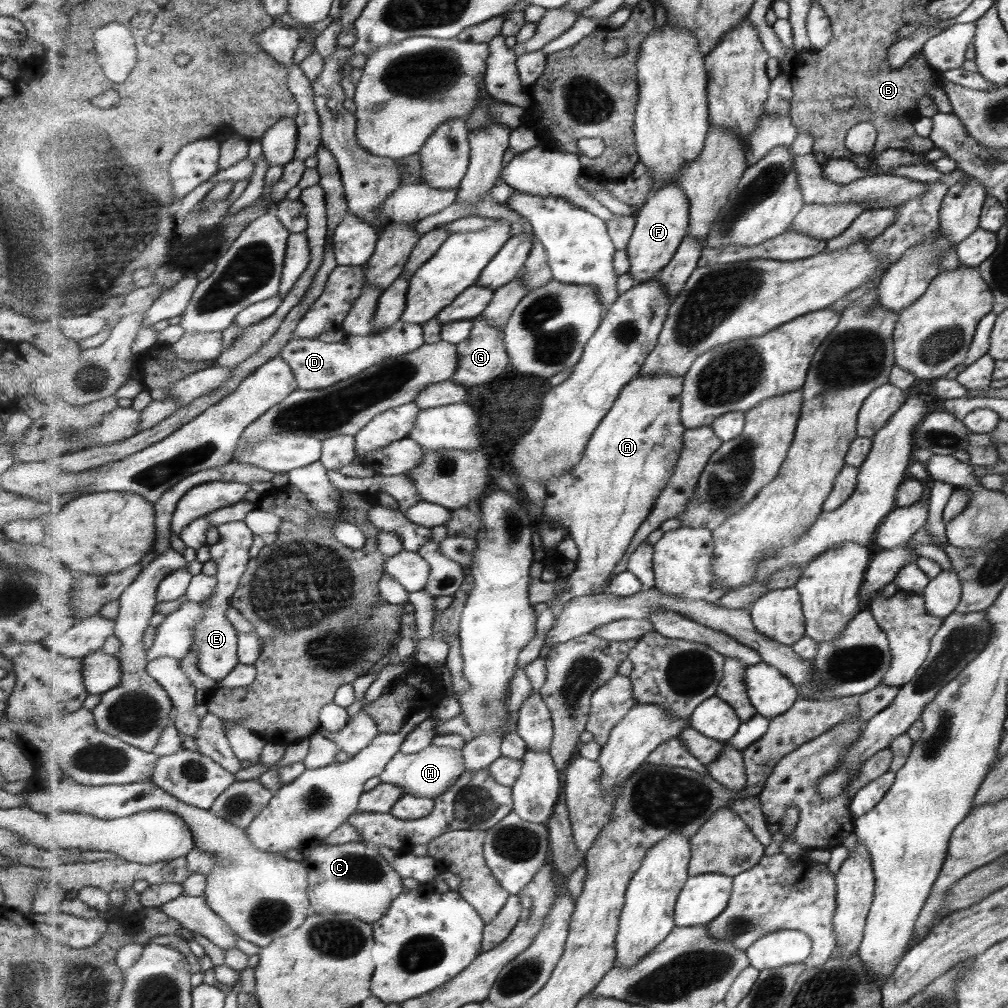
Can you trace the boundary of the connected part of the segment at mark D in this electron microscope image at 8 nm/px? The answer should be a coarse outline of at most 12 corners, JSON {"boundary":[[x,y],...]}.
{"boundary":[[398,323],[335,343],[292,338],[279,356],[321,390],[427,343]]}

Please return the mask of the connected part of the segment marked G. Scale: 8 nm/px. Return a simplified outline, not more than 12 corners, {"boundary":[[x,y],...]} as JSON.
{"boundary":[[483,314],[458,344],[454,381],[468,389],[510,362],[504,330]]}

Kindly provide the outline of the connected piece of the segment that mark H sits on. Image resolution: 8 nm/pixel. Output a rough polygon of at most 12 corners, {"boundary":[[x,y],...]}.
{"boundary":[[462,748],[397,752],[380,774],[436,799],[466,771]]}

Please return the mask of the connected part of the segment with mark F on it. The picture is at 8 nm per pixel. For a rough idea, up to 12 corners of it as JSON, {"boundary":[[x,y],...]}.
{"boundary":[[677,179],[635,213],[627,247],[635,284],[655,279],[690,228]]}

